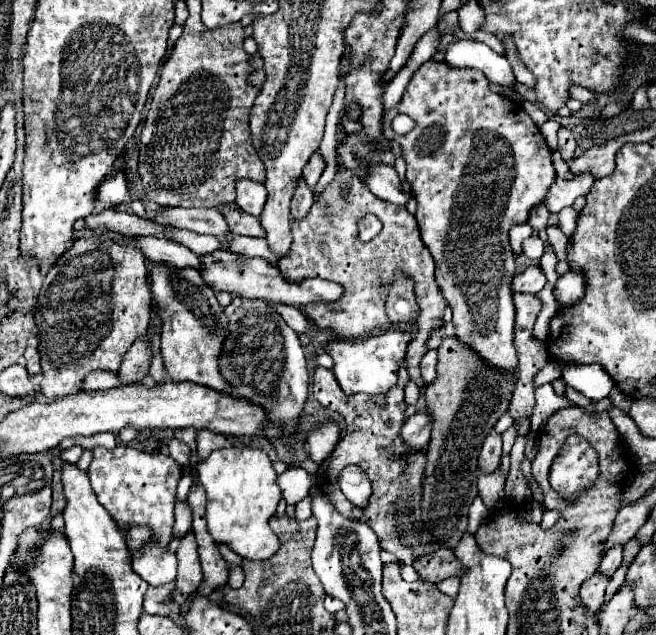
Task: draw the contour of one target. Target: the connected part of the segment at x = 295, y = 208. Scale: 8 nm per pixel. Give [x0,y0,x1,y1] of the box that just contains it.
[291,180,313,220]

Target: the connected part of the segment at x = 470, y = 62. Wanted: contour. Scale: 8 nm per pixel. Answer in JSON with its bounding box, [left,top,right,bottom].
[445,40,517,94]

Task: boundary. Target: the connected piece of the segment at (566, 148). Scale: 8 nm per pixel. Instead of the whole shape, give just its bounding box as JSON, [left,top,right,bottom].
[557,128,577,164]

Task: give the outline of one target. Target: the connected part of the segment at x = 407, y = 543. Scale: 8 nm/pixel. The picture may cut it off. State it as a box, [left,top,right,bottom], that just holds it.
[313,359,463,584]

